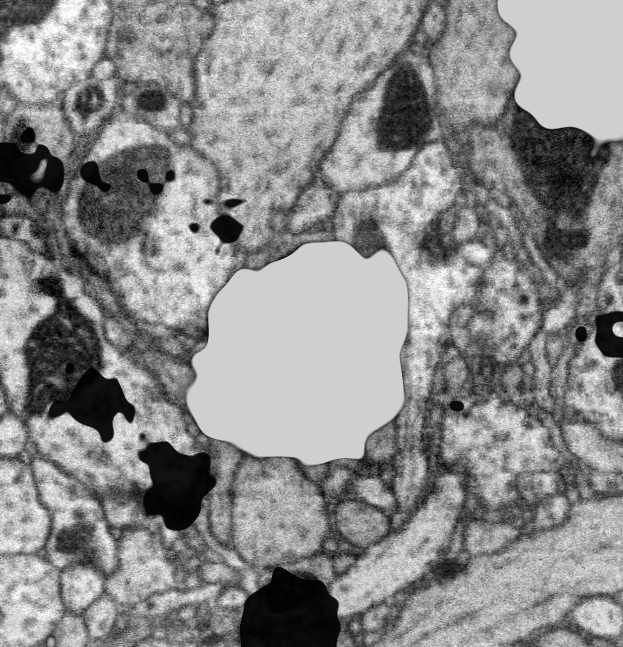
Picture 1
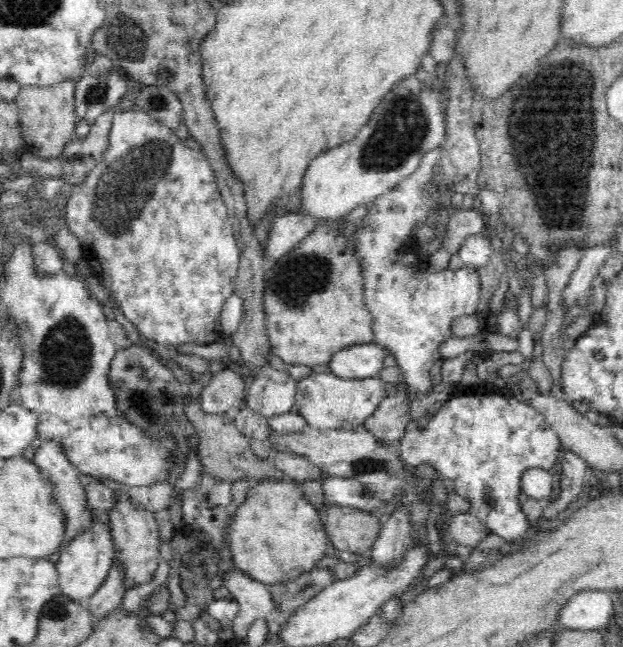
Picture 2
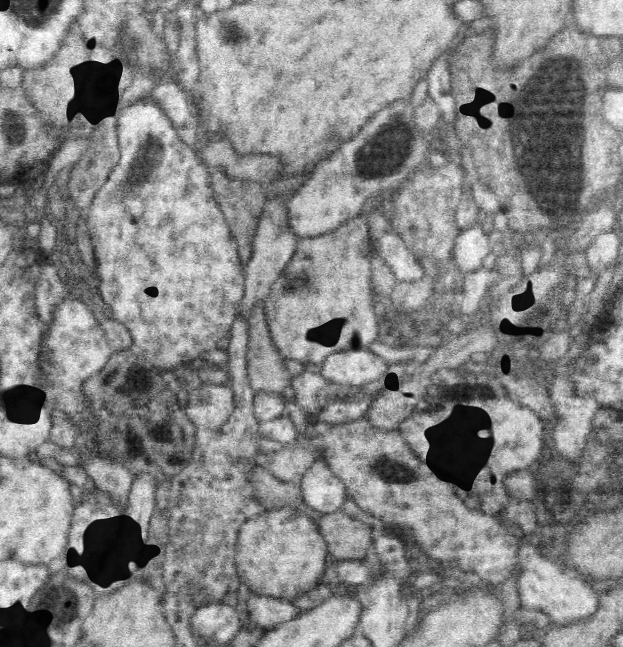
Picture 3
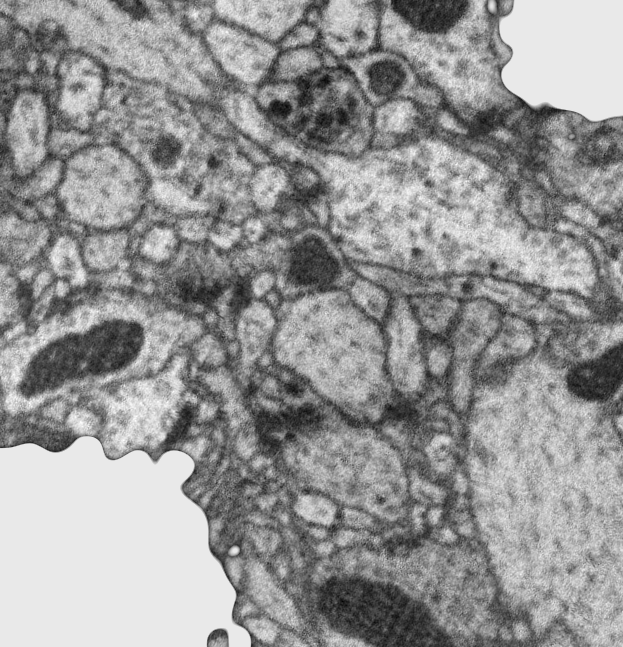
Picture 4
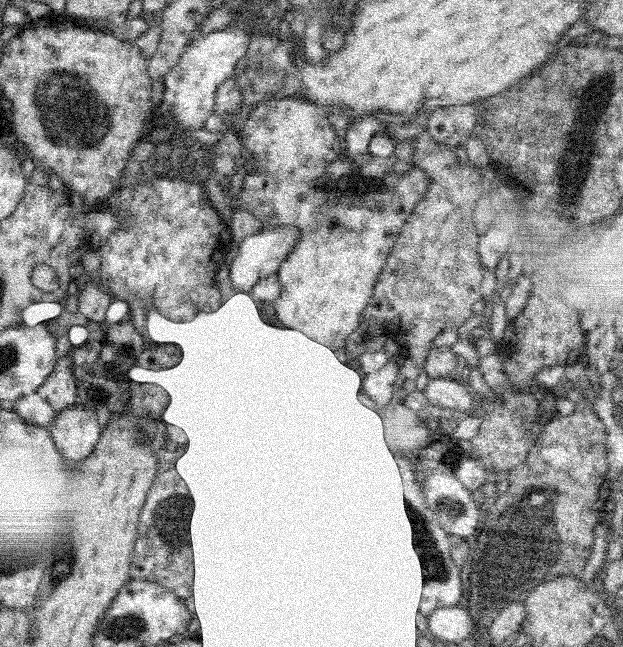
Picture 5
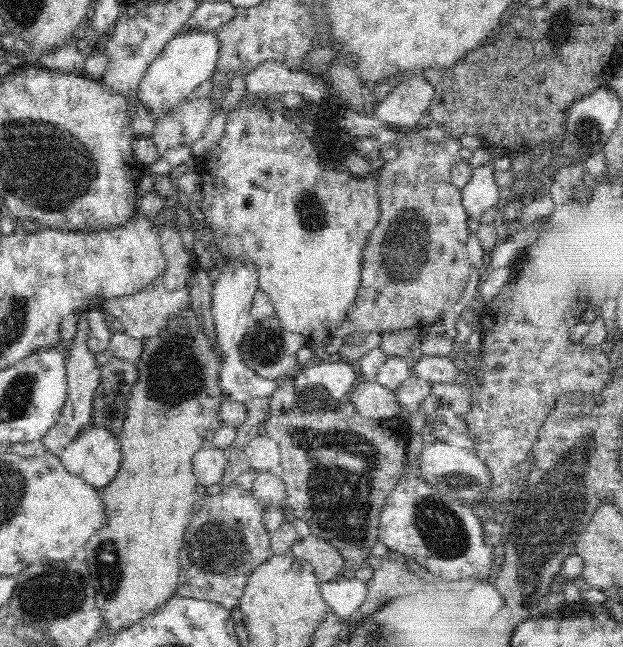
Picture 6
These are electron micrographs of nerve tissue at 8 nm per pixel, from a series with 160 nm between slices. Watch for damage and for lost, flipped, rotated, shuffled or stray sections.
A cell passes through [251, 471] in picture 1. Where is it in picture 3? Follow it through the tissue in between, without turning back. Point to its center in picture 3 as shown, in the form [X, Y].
[280, 553]

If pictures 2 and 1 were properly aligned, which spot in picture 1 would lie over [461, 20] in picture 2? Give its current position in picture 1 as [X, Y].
[461, 20]

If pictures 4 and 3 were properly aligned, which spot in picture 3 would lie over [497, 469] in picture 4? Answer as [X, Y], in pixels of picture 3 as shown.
[360, 93]

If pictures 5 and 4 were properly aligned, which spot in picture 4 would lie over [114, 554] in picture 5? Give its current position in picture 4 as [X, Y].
[145, 70]

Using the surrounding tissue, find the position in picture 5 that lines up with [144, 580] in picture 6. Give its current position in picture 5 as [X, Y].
[102, 547]

